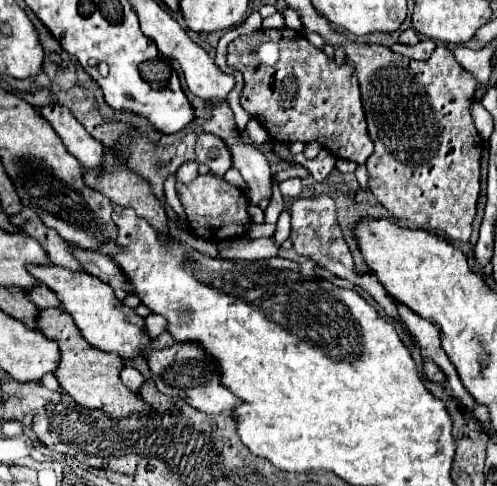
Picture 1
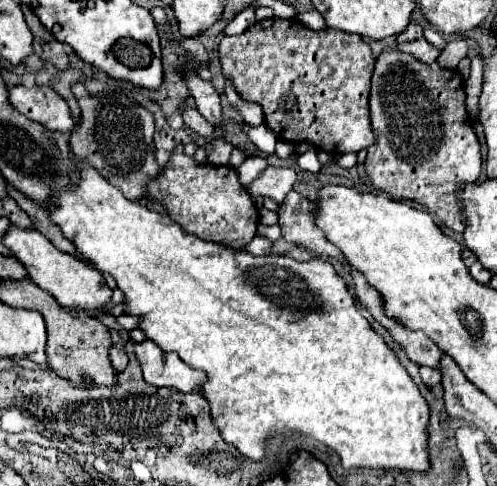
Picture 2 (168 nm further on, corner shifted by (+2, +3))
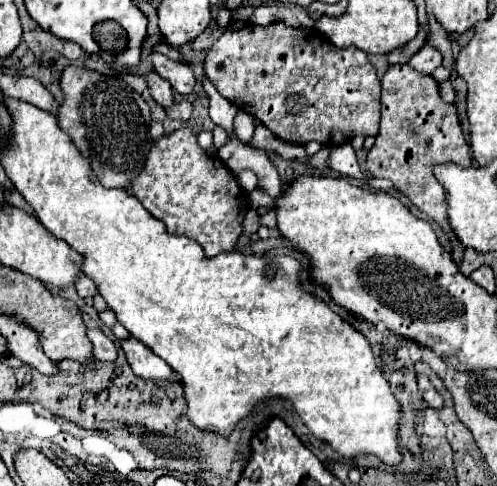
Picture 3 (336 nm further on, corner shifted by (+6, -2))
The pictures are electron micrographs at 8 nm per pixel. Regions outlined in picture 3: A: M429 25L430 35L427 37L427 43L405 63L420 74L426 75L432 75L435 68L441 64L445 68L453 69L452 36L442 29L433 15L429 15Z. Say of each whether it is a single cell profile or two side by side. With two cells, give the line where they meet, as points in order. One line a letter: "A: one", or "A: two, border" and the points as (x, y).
A: two, border (426, 43), (429, 43), (440, 52), (443, 64)

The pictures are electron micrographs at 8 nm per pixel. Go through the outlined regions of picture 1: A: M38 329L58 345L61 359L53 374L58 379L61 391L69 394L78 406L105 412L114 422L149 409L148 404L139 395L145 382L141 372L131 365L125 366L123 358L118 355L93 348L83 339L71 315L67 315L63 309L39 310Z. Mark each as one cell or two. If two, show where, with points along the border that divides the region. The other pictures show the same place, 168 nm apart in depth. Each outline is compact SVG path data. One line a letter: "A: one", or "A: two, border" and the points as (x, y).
A: two, border (124, 365), (119, 378), (131, 391), (138, 394)

